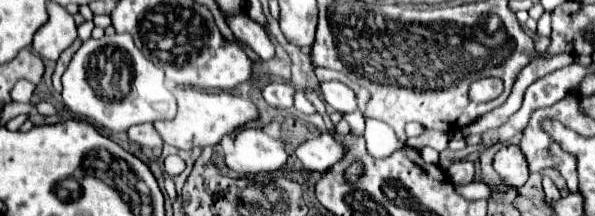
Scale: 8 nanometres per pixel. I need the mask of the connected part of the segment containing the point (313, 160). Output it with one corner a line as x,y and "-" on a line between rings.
324,132
312,140
302,142
296,148
296,158
302,162
306,170
316,170
316,172
326,172
332,164
342,160
344,148
334,142
334,138

